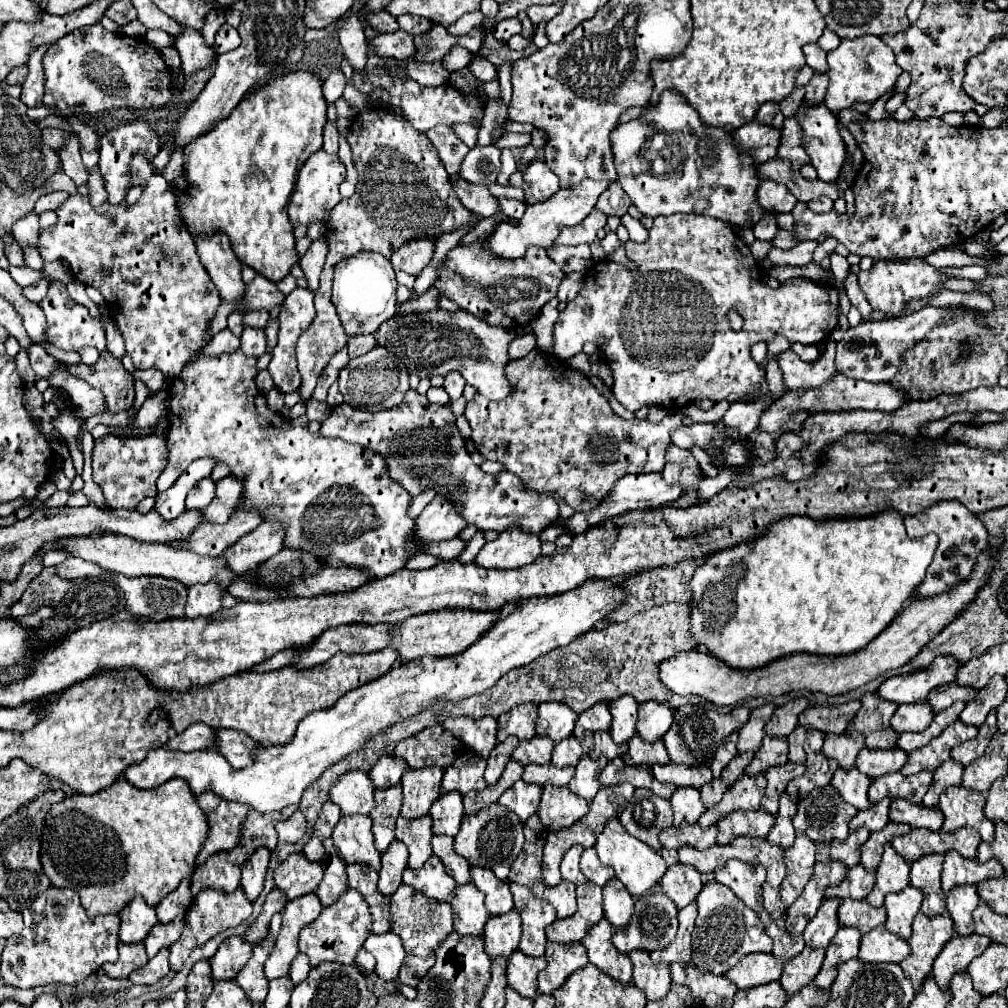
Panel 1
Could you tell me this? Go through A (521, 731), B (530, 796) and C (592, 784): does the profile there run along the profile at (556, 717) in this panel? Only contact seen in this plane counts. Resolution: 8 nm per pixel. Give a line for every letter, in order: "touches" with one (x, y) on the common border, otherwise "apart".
A: touches (536, 720)
B: apart
C: apart

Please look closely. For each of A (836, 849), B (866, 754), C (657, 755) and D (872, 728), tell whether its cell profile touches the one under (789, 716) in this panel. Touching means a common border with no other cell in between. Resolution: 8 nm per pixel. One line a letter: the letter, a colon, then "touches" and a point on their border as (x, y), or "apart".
A: apart
B: apart
C: apart
D: apart

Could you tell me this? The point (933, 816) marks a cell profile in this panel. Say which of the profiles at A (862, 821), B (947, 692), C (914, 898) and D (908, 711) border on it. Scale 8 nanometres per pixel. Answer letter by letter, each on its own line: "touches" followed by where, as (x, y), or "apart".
A: touches (888, 809)
B: apart
C: apart
D: apart

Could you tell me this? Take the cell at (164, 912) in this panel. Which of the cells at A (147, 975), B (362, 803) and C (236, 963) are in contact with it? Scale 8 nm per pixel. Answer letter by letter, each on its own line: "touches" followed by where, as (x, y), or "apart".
A: apart
B: apart
C: apart

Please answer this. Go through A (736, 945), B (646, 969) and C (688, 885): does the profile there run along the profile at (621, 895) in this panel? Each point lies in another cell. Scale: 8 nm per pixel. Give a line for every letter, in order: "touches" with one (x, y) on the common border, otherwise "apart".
A: apart
B: apart
C: apart

